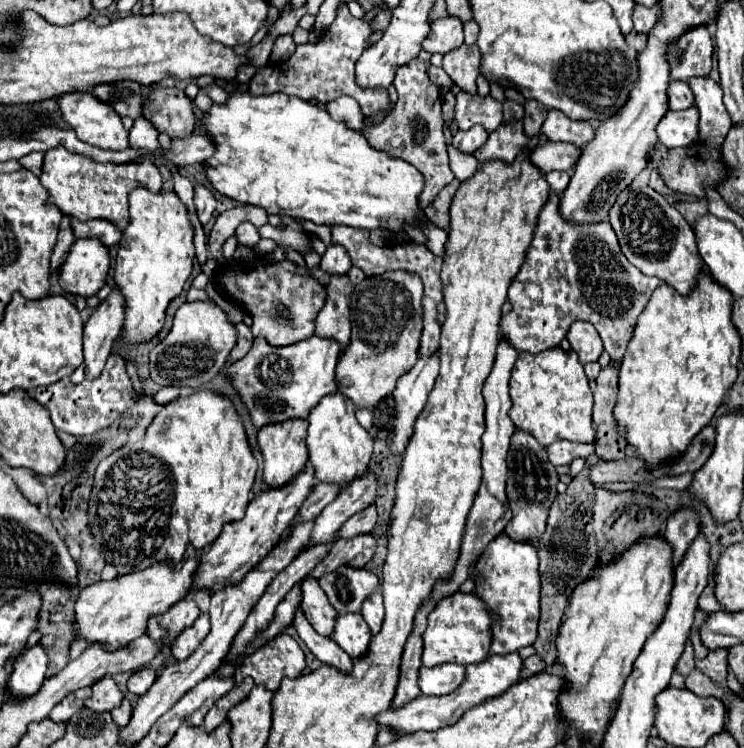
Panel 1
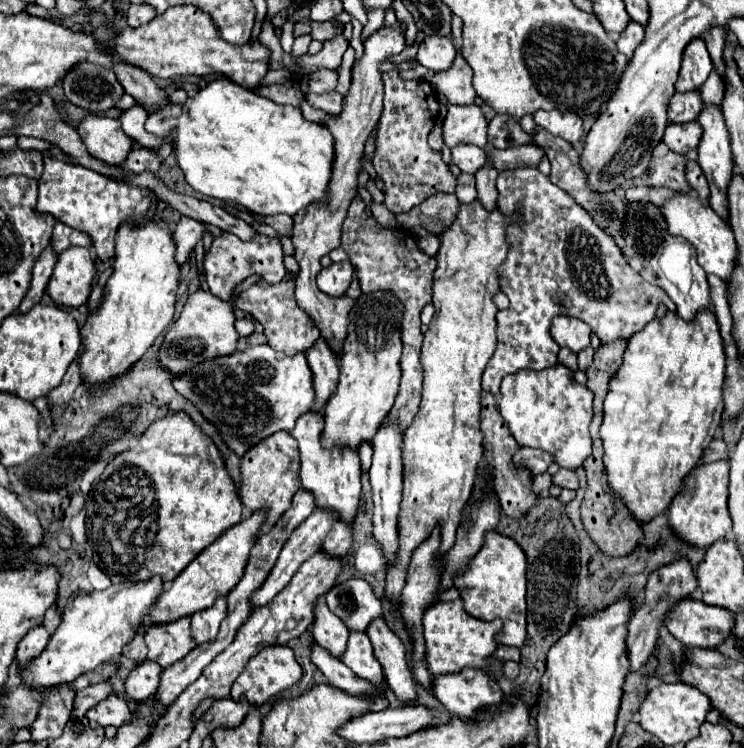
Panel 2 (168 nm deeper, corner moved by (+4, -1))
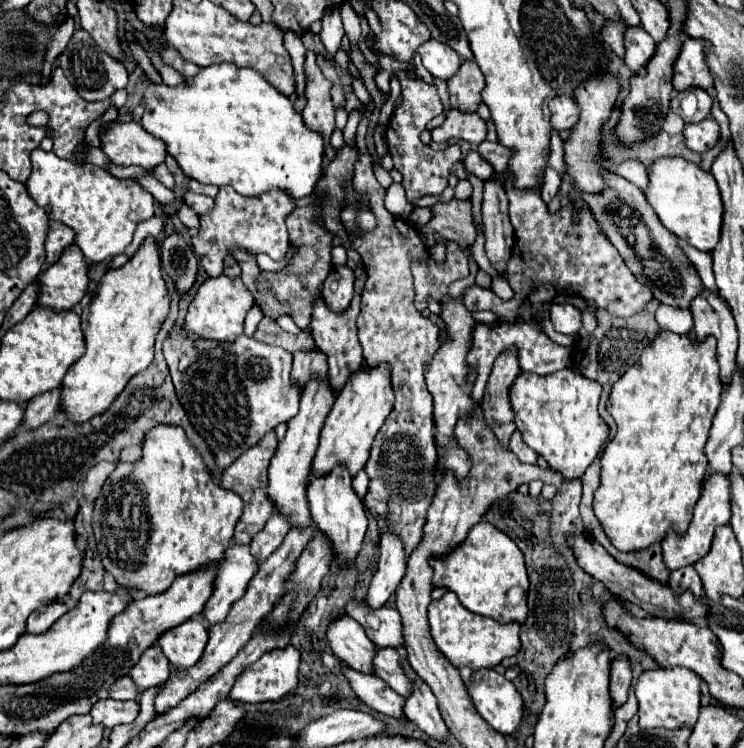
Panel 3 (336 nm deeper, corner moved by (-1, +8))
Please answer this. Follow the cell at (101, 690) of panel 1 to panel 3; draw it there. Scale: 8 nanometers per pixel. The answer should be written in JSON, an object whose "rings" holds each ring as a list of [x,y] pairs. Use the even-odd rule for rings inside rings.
{"rings":[[[103,699],[103,701],[97,701],[91,707],[93,723],[105,725],[105,727],[115,727],[115,725],[121,725],[121,723],[131,723],[131,721],[135,721],[137,713],[139,713],[137,701]]]}

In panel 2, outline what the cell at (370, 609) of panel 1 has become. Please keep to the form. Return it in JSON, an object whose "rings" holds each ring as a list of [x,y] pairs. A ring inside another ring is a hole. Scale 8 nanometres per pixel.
{"rings":[[[374,620],[372,628],[368,628],[366,634],[370,636],[376,658],[384,668],[390,690],[402,704],[416,702],[418,692],[412,680],[412,672],[408,670],[408,660],[406,660],[408,654],[404,642],[394,632],[388,630],[384,620]]]}

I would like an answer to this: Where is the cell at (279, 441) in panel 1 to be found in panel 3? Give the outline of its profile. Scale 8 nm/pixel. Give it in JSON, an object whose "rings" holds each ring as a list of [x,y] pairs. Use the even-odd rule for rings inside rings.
{"rings":[[[269,431],[269,435],[265,435],[261,439],[261,443],[253,445],[249,451],[245,451],[245,455],[241,455],[241,459],[237,459],[237,463],[233,463],[233,467],[227,467],[223,471],[223,477],[221,477],[221,487],[225,489],[231,489],[235,491],[243,501],[245,501],[245,507],[243,507],[243,515],[235,527],[235,539],[237,543],[241,545],[249,545],[251,539],[265,527],[267,519],[275,513],[275,505],[271,503],[271,499],[267,499],[267,491],[265,487],[269,485],[269,479],[267,479],[267,471],[269,471],[269,461],[277,449],[279,441],[277,441],[277,435],[275,431]]]}

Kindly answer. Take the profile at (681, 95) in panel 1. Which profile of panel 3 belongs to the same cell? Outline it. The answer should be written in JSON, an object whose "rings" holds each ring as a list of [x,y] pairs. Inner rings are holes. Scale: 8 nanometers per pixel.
{"rings":[[[691,87],[687,91],[681,91],[673,97],[671,101],[671,109],[681,115],[681,119],[685,123],[697,123],[705,117],[709,117],[709,111],[711,111],[711,95],[705,91],[705,89],[697,89],[697,87]]]}

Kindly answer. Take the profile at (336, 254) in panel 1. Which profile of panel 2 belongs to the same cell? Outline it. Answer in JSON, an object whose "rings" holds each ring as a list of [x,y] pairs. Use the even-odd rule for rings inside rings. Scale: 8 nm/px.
{"rings":[[[338,262],[338,264],[332,264],[328,268],[324,268],[320,274],[318,274],[318,288],[328,294],[328,296],[344,296],[350,282],[352,282],[352,276],[354,276],[354,268],[350,262]]]}

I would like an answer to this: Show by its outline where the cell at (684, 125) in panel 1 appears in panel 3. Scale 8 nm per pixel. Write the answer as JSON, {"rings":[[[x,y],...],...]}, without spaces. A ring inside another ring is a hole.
{"rings":[[[713,117],[703,119],[701,123],[687,123],[683,129],[683,137],[685,137],[685,145],[691,151],[703,153],[719,141],[719,125]]]}

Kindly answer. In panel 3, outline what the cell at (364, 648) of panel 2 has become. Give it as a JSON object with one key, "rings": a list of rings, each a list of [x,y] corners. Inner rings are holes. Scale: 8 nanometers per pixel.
{"rings":[[[377,647],[377,655],[373,659],[373,671],[399,695],[407,697],[411,693],[411,681],[405,677],[403,669],[399,667],[399,659],[397,659],[395,649]]]}

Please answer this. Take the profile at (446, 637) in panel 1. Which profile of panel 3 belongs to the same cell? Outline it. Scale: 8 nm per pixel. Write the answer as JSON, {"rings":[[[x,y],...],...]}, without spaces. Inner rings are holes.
{"rings":[[[451,591],[445,593],[441,599],[431,601],[429,605],[429,625],[431,625],[431,635],[439,647],[439,651],[447,657],[447,661],[461,669],[461,667],[469,667],[471,671],[477,671],[481,667],[495,667],[499,665],[505,657],[517,655],[521,643],[519,643],[519,623],[497,623],[489,617],[481,617],[475,615],[471,611],[467,611],[457,595],[453,595]]]}

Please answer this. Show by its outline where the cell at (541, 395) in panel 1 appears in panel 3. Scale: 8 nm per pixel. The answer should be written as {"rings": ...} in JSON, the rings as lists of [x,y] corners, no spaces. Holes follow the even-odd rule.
{"rings":[[[571,367],[555,371],[553,375],[533,375],[521,371],[509,389],[515,425],[521,431],[523,441],[545,457],[549,467],[563,473],[565,479],[581,477],[607,439],[609,427],[597,411],[599,397],[601,385]]]}

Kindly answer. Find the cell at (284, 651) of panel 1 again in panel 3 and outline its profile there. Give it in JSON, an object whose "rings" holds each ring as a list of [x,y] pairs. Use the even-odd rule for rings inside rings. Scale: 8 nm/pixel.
{"rings":[[[287,645],[285,649],[273,649],[261,655],[257,663],[251,667],[245,667],[245,671],[237,677],[237,683],[233,685],[229,697],[233,701],[243,701],[243,703],[265,703],[265,701],[277,701],[283,695],[287,695],[291,689],[297,687],[299,683],[299,663],[301,663],[301,653],[293,647]]]}

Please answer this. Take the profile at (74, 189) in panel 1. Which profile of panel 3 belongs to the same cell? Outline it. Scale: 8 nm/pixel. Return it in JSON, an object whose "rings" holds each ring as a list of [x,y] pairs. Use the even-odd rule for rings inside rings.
{"rings":[[[35,149],[31,153],[33,173],[27,191],[37,205],[51,207],[51,219],[63,221],[75,231],[75,245],[81,247],[89,263],[107,261],[125,251],[137,225],[155,213],[155,199],[135,179],[115,179],[103,167],[93,163],[73,163],[57,157],[53,151]]]}

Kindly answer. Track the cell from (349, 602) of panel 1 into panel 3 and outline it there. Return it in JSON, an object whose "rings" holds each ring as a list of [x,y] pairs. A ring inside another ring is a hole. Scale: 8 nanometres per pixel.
{"rings":[[[351,599],[345,607],[347,615],[353,617],[369,635],[369,639],[379,647],[399,647],[403,645],[401,617],[397,609],[379,607],[371,609],[365,601]]]}

